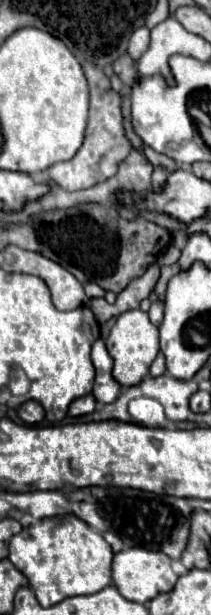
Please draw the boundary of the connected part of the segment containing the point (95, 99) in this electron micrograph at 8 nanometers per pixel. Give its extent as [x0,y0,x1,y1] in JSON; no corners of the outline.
[48,63,134,191]

